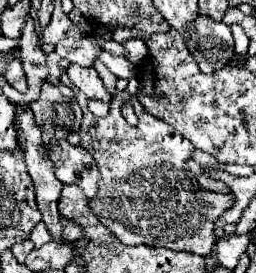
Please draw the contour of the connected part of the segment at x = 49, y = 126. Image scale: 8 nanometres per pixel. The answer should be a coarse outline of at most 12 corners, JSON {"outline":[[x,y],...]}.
{"outline":[[45,83],[31,103],[43,141],[81,127],[77,99]]}

